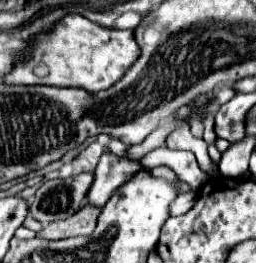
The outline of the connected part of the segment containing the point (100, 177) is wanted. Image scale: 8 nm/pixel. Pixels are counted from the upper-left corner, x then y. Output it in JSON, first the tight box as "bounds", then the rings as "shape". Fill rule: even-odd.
{"bounds":[87,149,127,207],"shape":[[[105,149],[99,159],[99,165],[95,169],[95,181],[89,189],[87,201],[91,205],[103,207],[109,201],[111,193],[115,189],[119,189],[119,185],[123,185],[125,177],[127,177],[127,161],[117,159],[117,155],[113,155],[109,149]]]}

